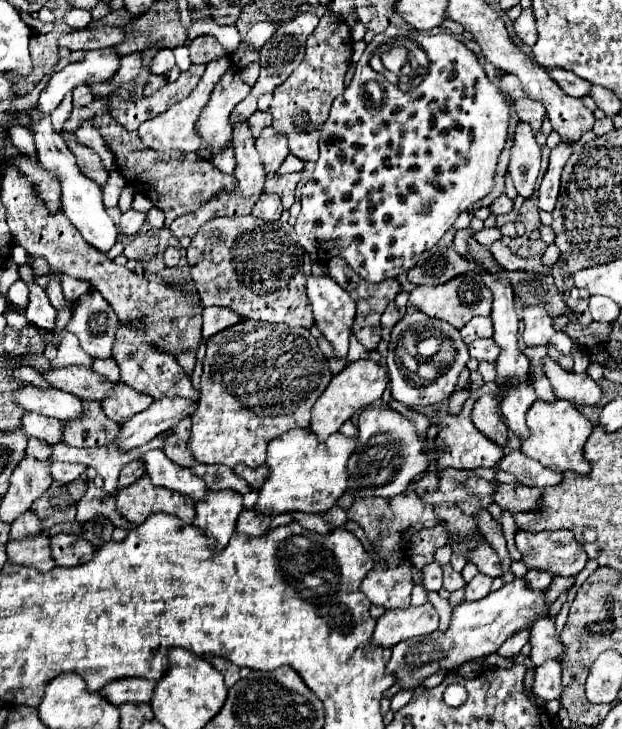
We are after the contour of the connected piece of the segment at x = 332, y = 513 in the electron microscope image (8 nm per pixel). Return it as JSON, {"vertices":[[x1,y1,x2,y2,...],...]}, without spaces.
{"vertices":[[335,506,322,516,325,520,329,521,334,528,343,525,349,520,346,511,339,506]]}

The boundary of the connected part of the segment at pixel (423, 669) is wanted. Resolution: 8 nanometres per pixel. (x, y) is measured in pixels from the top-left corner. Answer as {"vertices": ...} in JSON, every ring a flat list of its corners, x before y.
{"vertices":[[516,578,510,584,504,584,500,590,490,592,482,600,458,604,452,612,452,624,444,634,436,630,428,636,418,636,396,644,392,648,388,672,396,674,402,688,418,686,424,678,442,668,450,670,454,666,462,666,464,662,494,654,516,632,520,632,522,628,532,628,536,620,548,616,550,616,550,606,546,602,546,592,532,590,526,586,524,578]]}

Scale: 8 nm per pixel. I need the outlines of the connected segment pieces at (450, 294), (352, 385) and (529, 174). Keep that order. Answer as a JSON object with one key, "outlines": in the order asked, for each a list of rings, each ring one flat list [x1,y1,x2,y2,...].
{"outlines":[[[468,272,468,274,458,276,456,280,450,280,440,286,418,286,416,290,410,292,410,304,416,306,420,312,424,312,432,318,440,318,460,330,474,316,490,316,492,292,486,288,486,284,482,284,482,278,478,274]],[[358,360,350,362,340,374,336,374,330,382,330,386,324,390,324,396,320,396,312,408,312,424,310,430,318,436,318,440,326,440,330,434,338,432,340,426,352,418,354,412,360,408,366,408,374,402,378,402,386,390,388,384,388,372,374,360]],[[518,124,512,158,510,158,510,178,522,198,530,198,534,194,534,184,540,172,540,146,532,134,528,124]]]}

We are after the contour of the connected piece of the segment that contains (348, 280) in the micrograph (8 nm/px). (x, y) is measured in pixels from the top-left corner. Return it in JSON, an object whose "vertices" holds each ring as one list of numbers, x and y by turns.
{"vertices":[[332,258,328,262,328,276,338,284,342,286,350,296,352,300,356,302,356,320,354,320,354,336,358,338,360,344,364,344,366,348,374,350,380,342,380,316,382,312,386,310,386,306,396,298,396,294,400,292,400,284,396,278,390,278,390,280,384,280,382,284,370,284,366,280,362,280,352,268,348,268,348,264,342,260,342,258]]}

